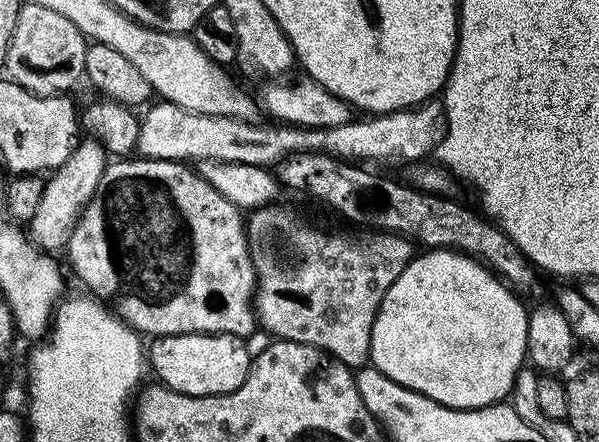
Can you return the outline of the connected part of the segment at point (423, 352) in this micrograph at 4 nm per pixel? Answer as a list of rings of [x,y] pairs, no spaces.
[[[432,249],[420,253],[423,253],[420,257],[419,254],[412,256],[411,262],[401,271],[401,275],[397,275],[393,287],[389,287],[389,291],[385,291],[385,299],[381,299],[379,314],[373,323],[370,364],[382,371],[389,379],[405,386],[406,389],[417,391],[437,403],[448,405],[451,409],[480,409],[486,405],[502,402],[514,389],[515,376],[525,365],[528,306],[523,306],[519,302],[522,300],[517,296],[515,290],[492,273],[482,261],[469,257],[466,253],[456,253],[454,249]]]

